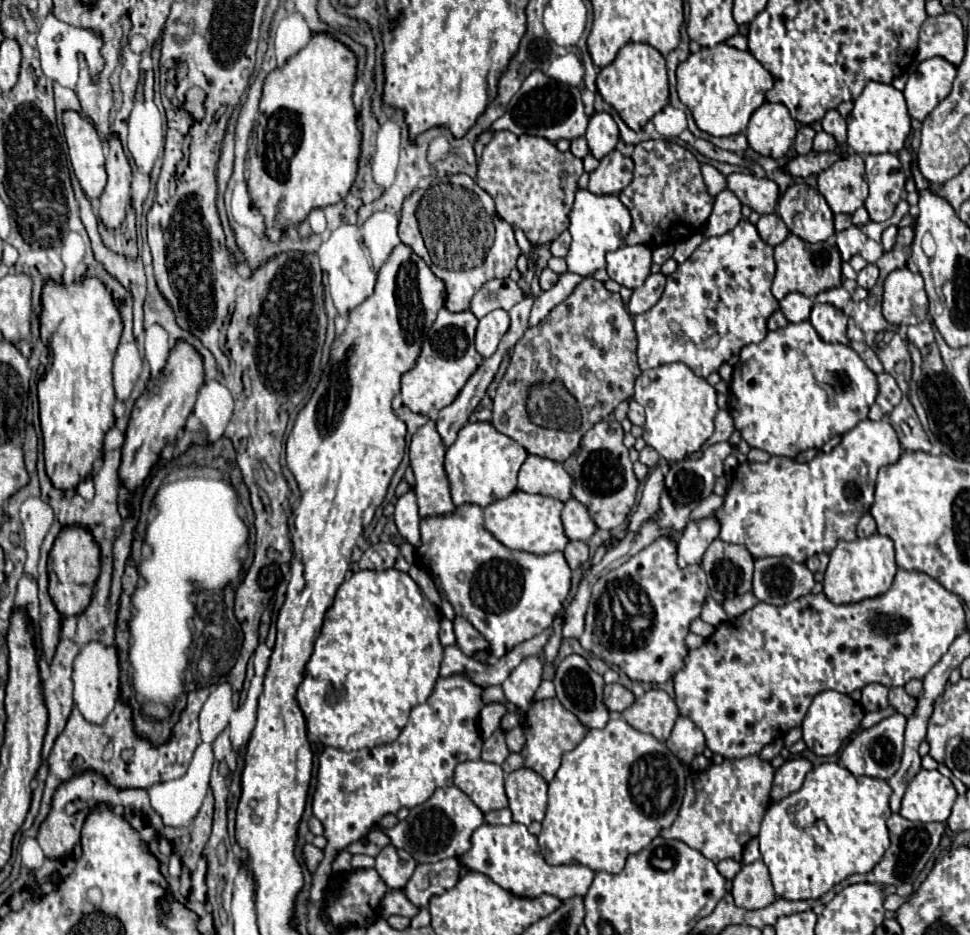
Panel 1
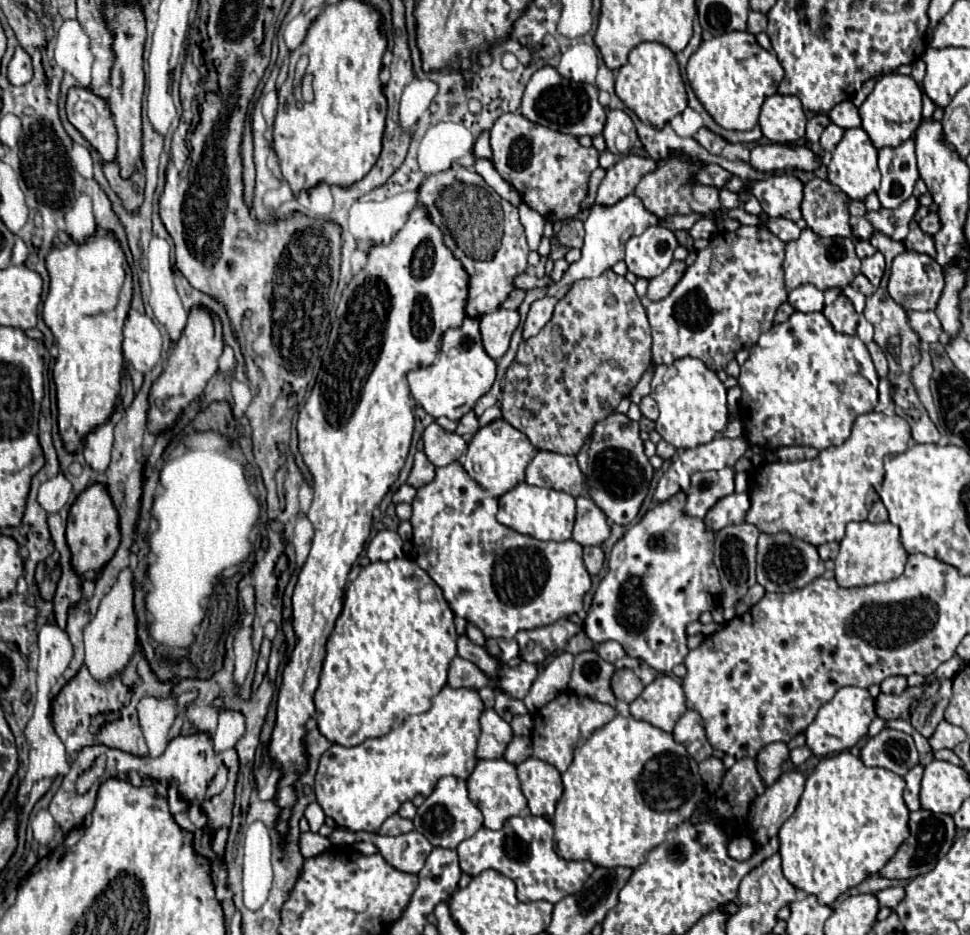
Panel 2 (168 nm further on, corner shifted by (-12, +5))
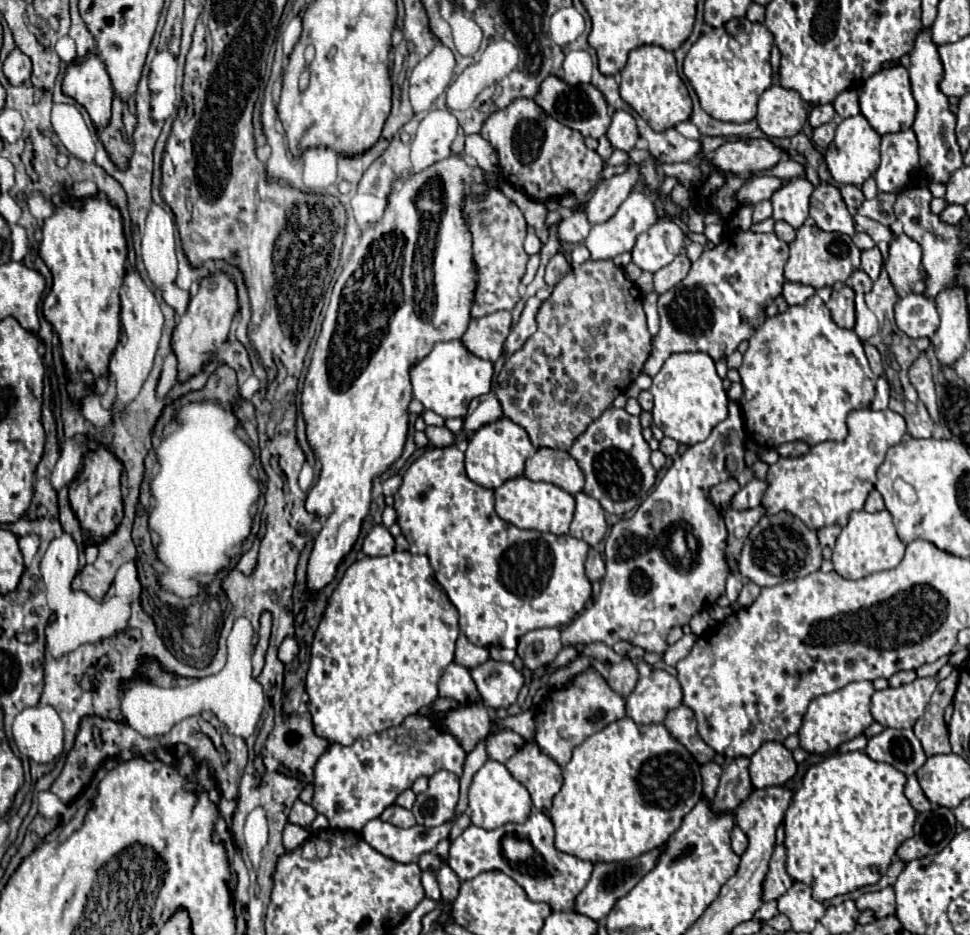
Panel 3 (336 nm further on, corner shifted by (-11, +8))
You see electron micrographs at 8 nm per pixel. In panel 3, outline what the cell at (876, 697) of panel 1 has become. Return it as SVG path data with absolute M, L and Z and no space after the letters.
M910 670L910 672L896 672L890 680L890 686L902 686L902 684L908 684L912 680L916 680L916 672Z

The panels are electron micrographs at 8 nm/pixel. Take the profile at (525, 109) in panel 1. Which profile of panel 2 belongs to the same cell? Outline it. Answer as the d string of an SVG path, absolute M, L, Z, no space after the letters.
M545 65L529 79L527 89L521 99L521 115L537 125L551 127L553 131L567 133L573 137L589 135L595 137L603 131L605 125L605 109L597 101L597 85L585 85L585 83L571 83L563 79L555 67Z

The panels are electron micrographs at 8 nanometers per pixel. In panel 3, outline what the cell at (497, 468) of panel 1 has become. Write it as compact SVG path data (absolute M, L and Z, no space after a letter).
M500 418L492 424L482 426L468 442L468 450L466 450L466 472L468 478L476 484L482 484L486 488L498 488L502 486L506 480L522 476L524 474L524 462L536 452L536 448L532 446L528 434L524 428L520 428L518 424L514 424L508 418Z

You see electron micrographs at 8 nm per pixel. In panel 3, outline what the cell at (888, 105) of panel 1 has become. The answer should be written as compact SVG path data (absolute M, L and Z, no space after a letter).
M896 64L896 66L890 66L890 68L882 68L874 76L870 76L862 84L858 98L860 98L860 112L866 116L870 126L880 136L884 136L888 132L902 132L902 130L912 128L914 116L916 116L916 100L914 100L912 90L910 90L908 70L902 64Z

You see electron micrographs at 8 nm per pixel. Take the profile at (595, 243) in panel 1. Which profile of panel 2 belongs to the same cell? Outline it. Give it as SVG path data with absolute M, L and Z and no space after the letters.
M627 195L625 199L617 201L615 205L593 203L589 207L589 217L583 221L583 227L585 227L585 245L581 249L581 259L569 265L567 273L559 281L559 287L571 287L579 279L603 275L603 271L611 269L617 261L623 259L623 247L625 247L627 239L633 237L633 235L641 235L649 225L659 225L661 223L661 225L667 225L671 231L679 231L679 229L689 231L695 225L697 219L699 219L699 215L673 215L671 219L661 219L659 221L655 215L651 215L643 207L641 199L635 197L635 195Z

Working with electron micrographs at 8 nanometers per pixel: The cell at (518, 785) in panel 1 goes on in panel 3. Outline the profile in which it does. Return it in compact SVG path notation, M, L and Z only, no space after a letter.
M534 740L524 742L524 746L504 766L526 786L538 810L548 810L552 806L554 794L562 788L562 768L550 760Z

